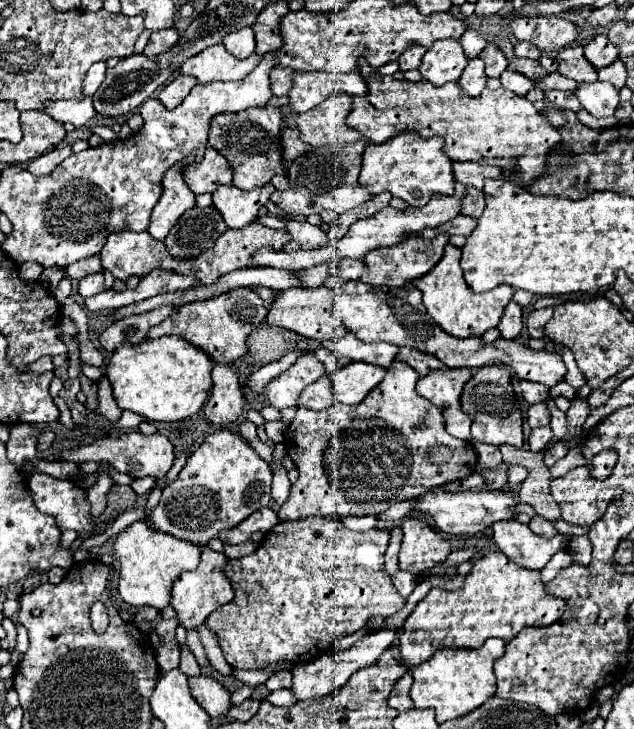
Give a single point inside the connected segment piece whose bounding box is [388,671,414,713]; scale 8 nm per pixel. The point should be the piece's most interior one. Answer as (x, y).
(400, 700)

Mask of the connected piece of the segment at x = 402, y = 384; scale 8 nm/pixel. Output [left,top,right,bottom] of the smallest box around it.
[278,361,472,521]

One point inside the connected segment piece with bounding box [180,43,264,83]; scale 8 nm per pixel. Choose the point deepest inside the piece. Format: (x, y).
(215, 63)

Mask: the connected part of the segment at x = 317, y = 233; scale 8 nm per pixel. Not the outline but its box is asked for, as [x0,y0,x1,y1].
[284,219,328,251]

